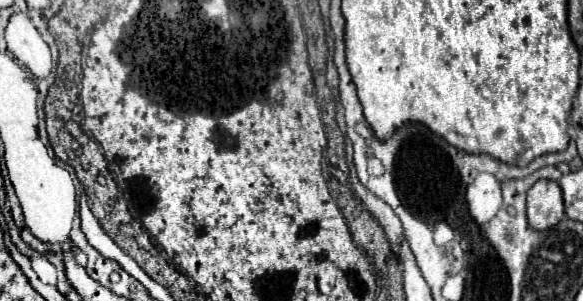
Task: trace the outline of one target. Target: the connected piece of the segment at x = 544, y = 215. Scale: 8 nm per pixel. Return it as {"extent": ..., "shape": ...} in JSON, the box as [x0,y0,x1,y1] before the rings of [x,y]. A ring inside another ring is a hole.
{"extent":[527,180,565,230],"shape":[[[537,180],[527,192],[527,218],[535,230],[547,230],[565,216],[561,186],[555,180]]]}

